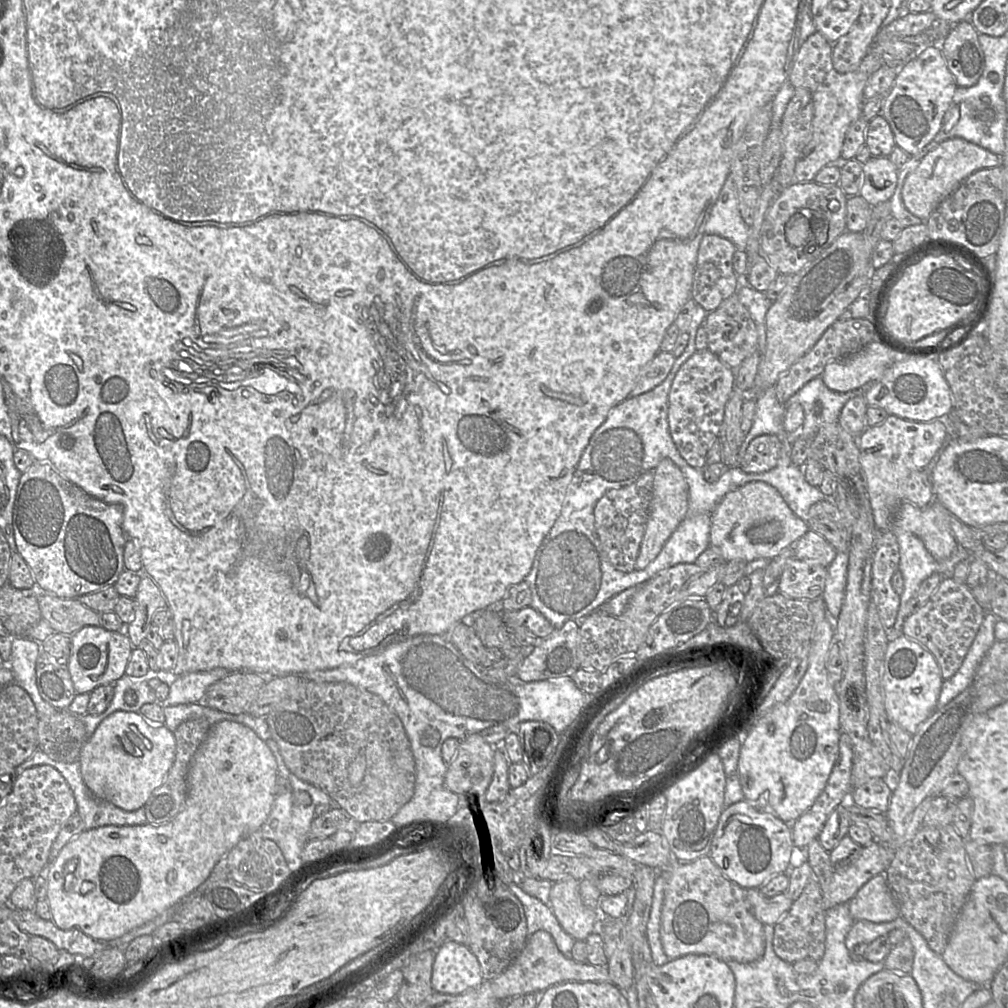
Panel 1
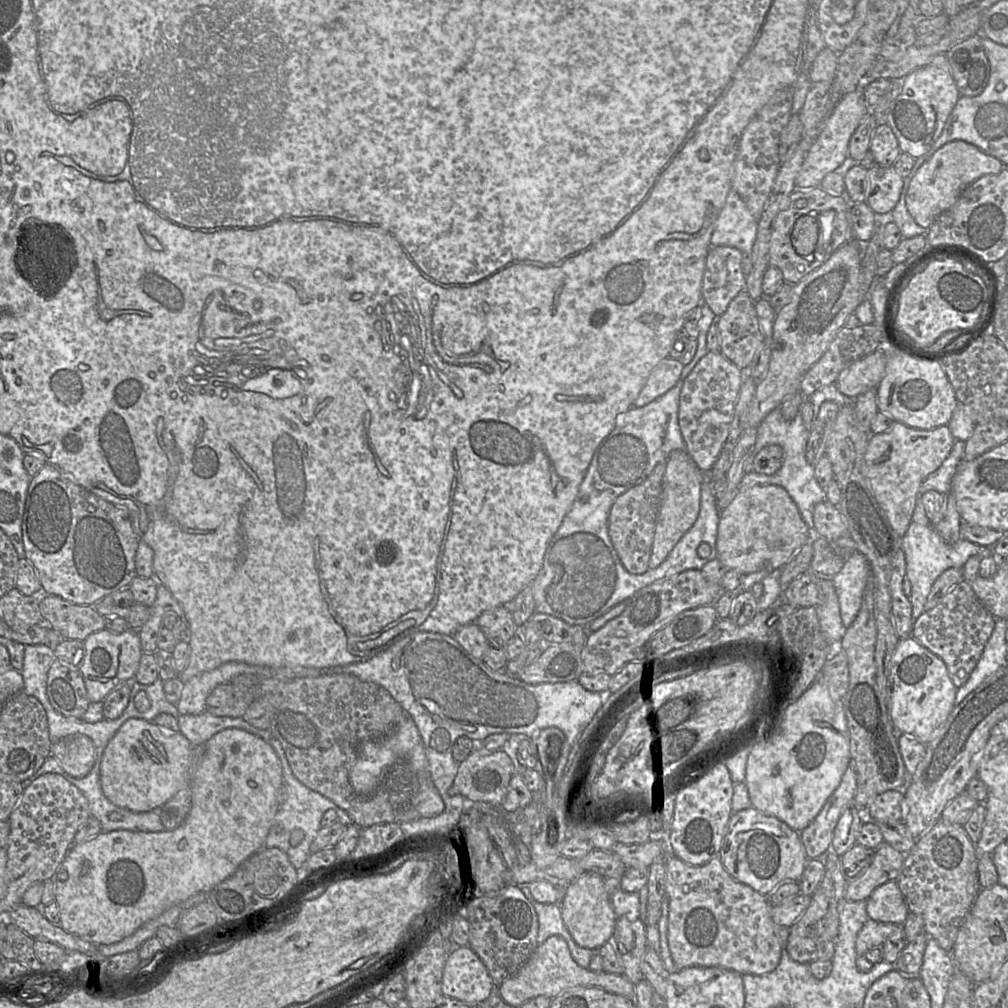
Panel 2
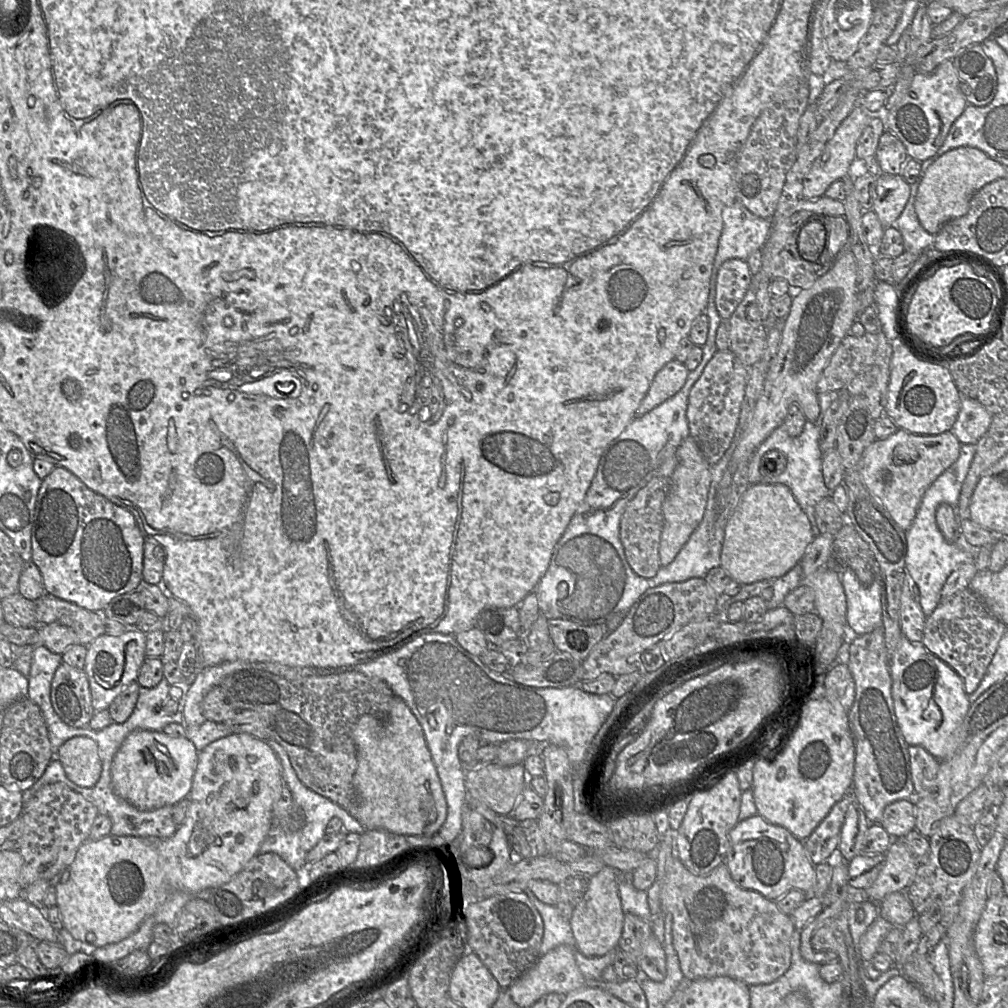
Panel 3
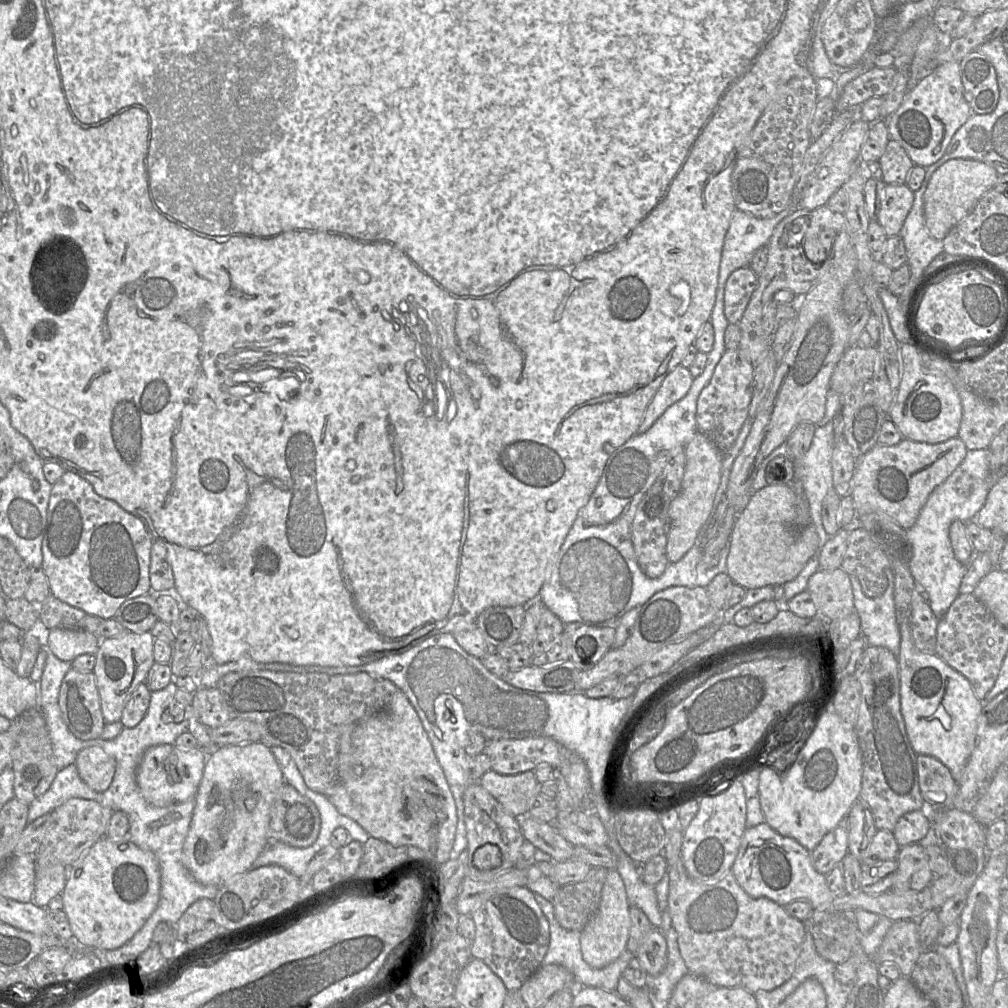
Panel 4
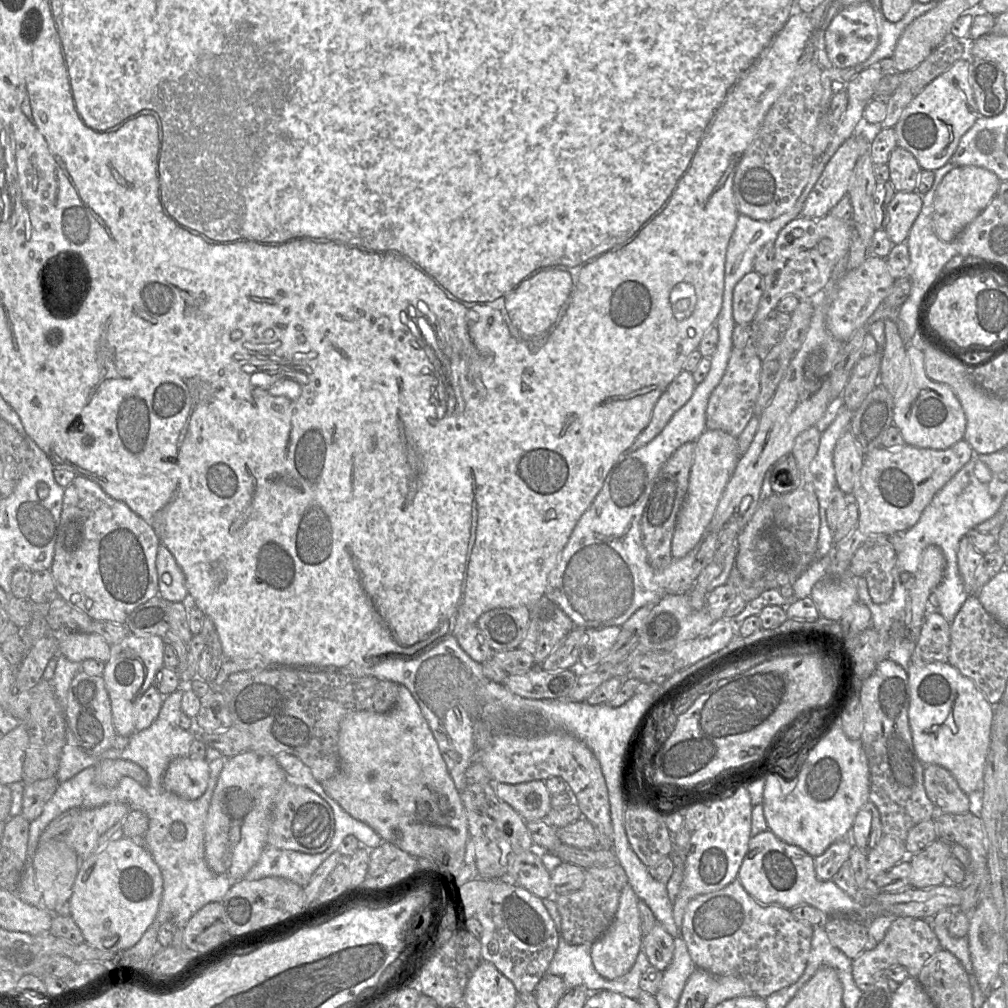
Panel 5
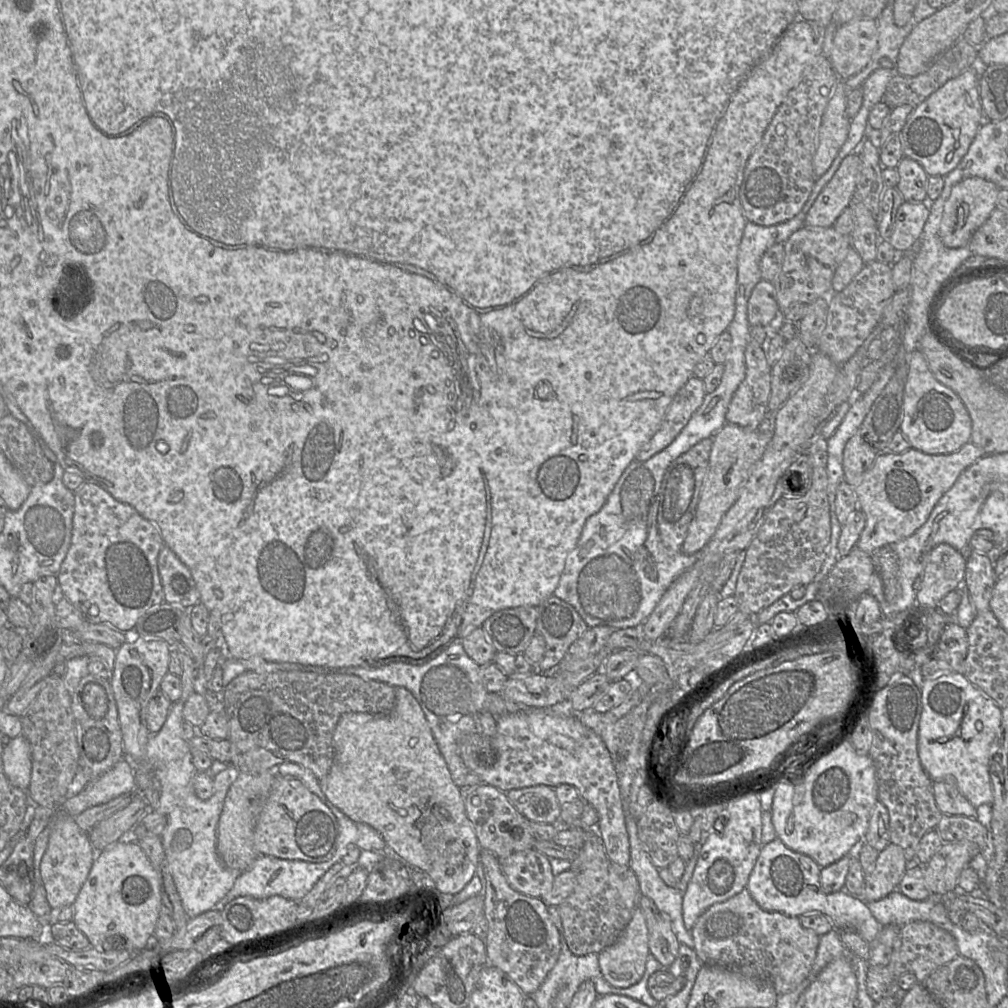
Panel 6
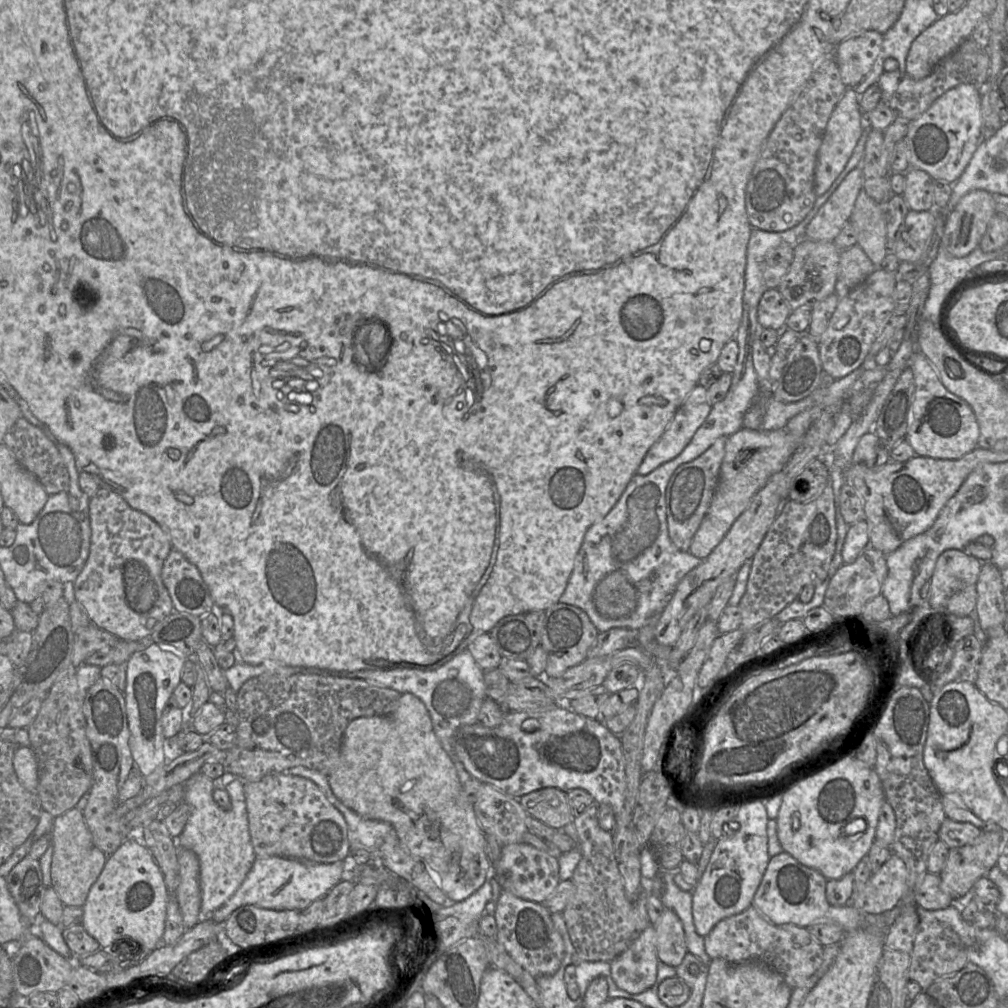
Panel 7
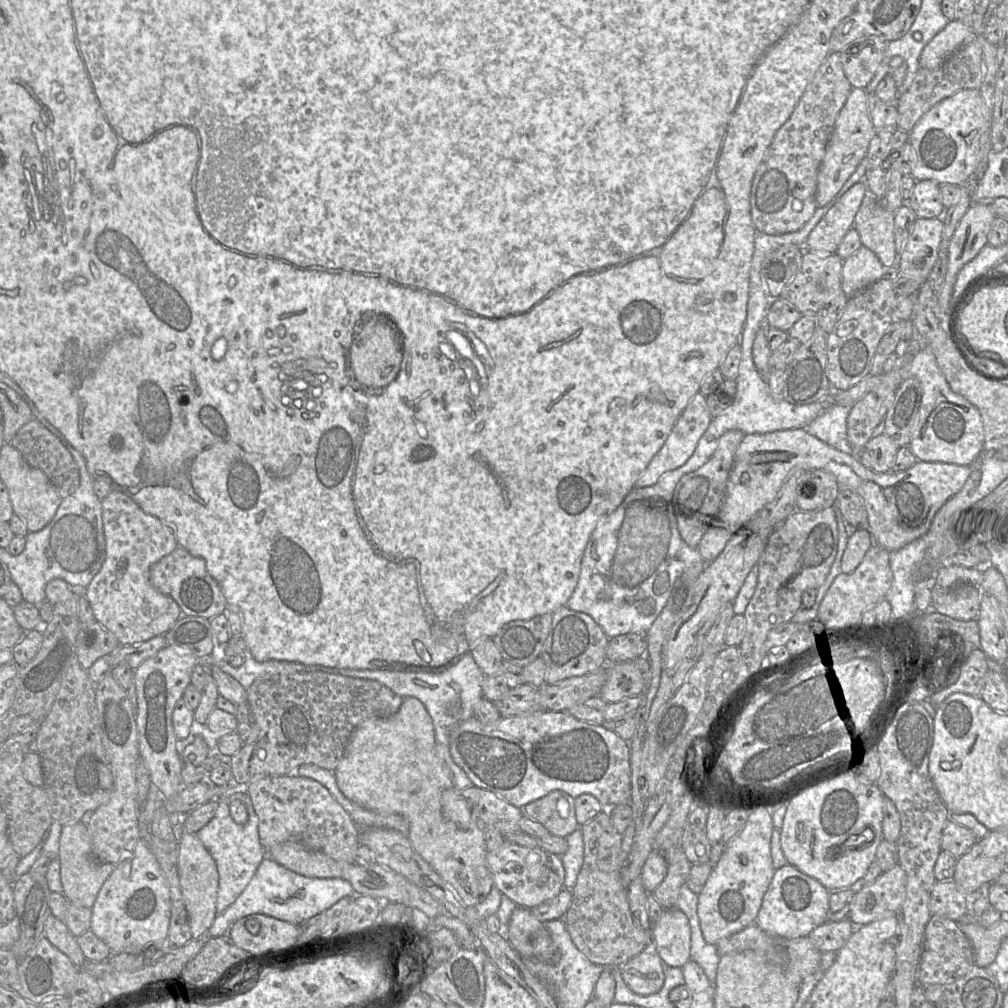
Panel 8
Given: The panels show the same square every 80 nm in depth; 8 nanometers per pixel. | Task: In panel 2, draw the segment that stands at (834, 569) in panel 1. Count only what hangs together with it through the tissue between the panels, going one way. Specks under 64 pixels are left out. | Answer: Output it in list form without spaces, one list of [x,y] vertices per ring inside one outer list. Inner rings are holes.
[[[855,552],[844,560],[840,572],[831,577],[845,628],[855,620],[862,604],[863,593],[871,576],[871,566],[865,555]]]

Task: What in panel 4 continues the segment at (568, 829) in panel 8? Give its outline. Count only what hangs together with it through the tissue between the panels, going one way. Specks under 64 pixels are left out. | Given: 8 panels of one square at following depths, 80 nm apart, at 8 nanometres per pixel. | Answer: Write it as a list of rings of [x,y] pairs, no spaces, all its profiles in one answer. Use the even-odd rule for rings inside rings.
[[[533,770],[513,775],[487,771],[478,783],[489,792],[513,816],[529,815],[531,800],[540,793],[541,783]]]

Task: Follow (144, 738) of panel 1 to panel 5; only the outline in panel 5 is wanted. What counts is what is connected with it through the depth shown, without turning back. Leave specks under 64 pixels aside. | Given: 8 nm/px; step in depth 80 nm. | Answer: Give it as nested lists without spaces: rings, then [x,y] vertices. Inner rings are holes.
[[[182,757],[173,760],[163,776],[163,784],[169,792],[194,800],[207,790],[210,780],[210,768],[201,759]]]

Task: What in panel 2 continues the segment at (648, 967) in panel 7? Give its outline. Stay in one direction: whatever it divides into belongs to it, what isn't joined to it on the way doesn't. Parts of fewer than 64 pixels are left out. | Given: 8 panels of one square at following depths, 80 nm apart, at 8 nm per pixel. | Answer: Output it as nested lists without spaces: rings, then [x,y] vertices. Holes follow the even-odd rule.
[[[583,873],[568,883],[562,892],[559,906],[565,926],[580,947],[599,949],[612,937],[618,917],[605,888],[604,878],[600,874]]]

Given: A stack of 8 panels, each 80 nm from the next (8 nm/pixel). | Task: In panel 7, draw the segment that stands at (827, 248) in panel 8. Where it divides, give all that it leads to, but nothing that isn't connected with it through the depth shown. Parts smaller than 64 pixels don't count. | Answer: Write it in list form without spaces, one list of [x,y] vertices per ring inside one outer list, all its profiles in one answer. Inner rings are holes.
[[[862,167],[850,171],[835,191],[823,203],[806,227],[807,239],[834,242],[849,221],[857,196],[863,187]]]

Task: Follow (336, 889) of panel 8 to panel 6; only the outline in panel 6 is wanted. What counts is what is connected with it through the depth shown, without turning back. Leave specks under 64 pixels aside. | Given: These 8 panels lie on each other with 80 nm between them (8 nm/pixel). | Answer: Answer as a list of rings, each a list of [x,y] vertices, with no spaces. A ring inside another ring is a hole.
[[[337,842],[334,856],[325,862],[315,863],[258,855],[253,864],[246,871],[239,874],[231,890],[221,899],[216,907],[224,907],[226,903],[239,896],[267,898],[269,896],[279,895],[289,899],[300,899],[313,888],[315,883],[333,864],[340,862],[341,856],[342,850],[337,849]]]

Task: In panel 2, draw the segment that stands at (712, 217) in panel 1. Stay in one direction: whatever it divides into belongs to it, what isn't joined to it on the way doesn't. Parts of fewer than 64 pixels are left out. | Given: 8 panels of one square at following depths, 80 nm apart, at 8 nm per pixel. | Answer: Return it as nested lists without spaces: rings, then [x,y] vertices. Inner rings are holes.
[[[732,188],[715,222],[711,246],[734,247],[743,254],[751,254],[757,228],[758,220]]]

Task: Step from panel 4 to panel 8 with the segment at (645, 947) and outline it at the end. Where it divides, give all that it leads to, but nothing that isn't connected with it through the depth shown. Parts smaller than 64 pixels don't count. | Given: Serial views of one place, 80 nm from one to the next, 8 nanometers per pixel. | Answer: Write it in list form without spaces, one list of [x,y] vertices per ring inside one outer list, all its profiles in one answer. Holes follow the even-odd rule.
[[[665,909],[653,924],[652,939],[659,956],[667,965],[682,968],[691,959],[690,922],[681,910]]]

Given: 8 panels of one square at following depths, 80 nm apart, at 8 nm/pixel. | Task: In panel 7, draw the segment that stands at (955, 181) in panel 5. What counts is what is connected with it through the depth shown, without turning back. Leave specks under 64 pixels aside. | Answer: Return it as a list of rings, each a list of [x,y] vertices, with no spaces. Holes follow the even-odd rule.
[[[973,190],[961,197],[943,227],[941,248],[954,257],[964,257],[978,248],[996,213],[994,195]]]

